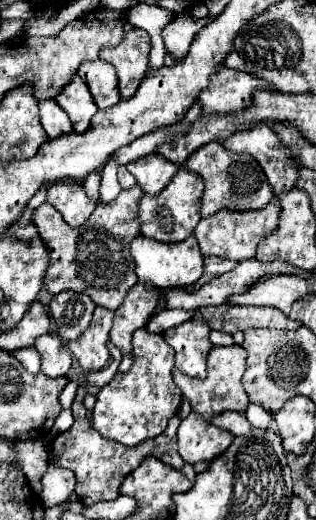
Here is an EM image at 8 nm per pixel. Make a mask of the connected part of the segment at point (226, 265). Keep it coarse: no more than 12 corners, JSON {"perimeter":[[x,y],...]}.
{"perimeter":[[204,257],[204,275],[192,285],[206,285],[210,279],[232,271],[236,261]]}

